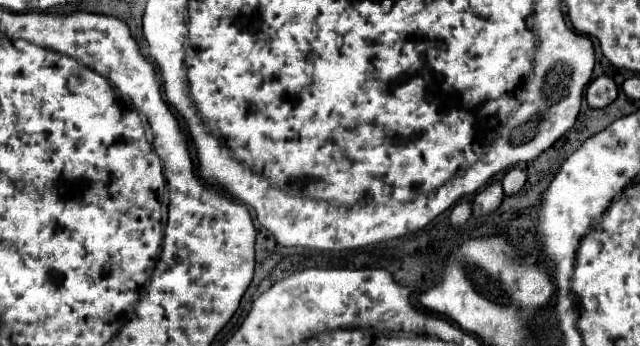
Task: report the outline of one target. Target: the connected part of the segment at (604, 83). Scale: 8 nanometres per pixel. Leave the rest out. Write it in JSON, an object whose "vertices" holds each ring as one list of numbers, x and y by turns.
{"vertices":[[600,76,592,80,586,88,586,100,590,108,606,108,618,96,618,86,610,76]]}

